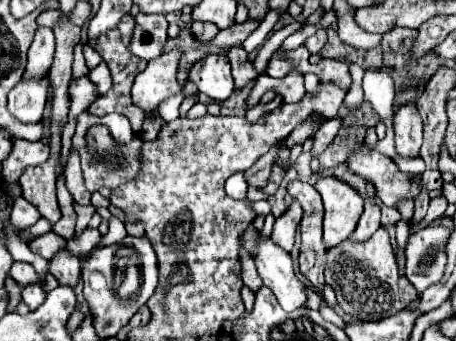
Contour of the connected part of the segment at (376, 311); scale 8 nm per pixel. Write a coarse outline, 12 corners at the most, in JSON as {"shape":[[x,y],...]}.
{"shape":[[384,226],[328,248],[340,308],[382,320],[418,294]]}

